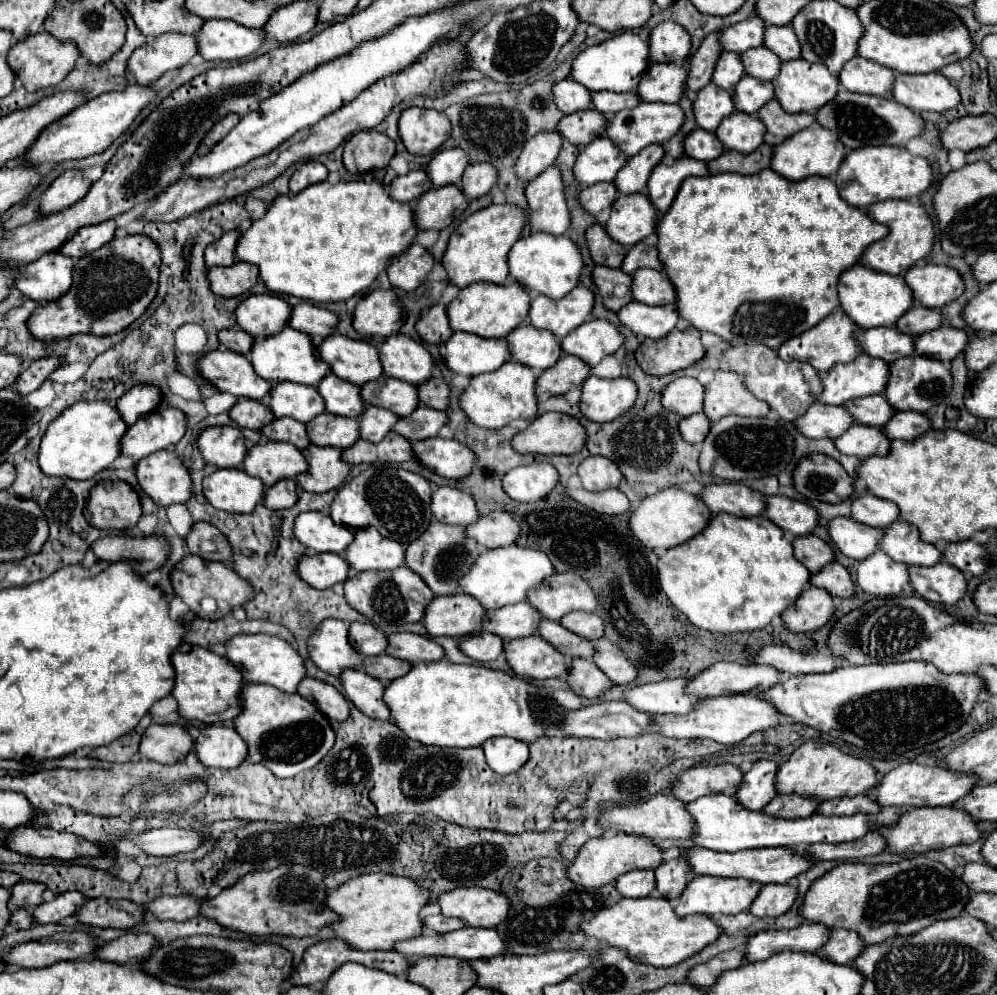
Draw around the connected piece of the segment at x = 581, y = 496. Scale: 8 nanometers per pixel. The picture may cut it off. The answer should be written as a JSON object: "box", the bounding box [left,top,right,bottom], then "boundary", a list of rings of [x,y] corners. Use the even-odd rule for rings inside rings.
{"box":[565,489,629,515],"boundary":[[[565,489],[565,495],[603,515],[623,515],[629,511],[629,499],[619,489],[607,489],[599,493],[589,493],[585,489]]]}

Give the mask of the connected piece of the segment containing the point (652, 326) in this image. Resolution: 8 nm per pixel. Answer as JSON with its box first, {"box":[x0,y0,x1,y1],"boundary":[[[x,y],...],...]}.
{"box":[617,301,679,339],"boundary":[[[637,301],[627,303],[617,317],[621,325],[625,325],[639,339],[661,339],[669,335],[679,321],[675,305],[649,307]]]}

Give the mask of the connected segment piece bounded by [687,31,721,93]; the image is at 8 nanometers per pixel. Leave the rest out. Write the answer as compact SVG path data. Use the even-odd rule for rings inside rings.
M715 31L701 43L701 47L689 59L689 79L687 79L689 93L697 93L701 87L705 87L711 81L711 73L719 55L721 47L717 43L717 31Z

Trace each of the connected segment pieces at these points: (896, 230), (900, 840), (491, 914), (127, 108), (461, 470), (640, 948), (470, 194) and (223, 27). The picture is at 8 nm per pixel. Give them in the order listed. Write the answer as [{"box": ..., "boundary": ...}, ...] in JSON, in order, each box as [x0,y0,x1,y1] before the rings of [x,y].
[{"box":[859,201,935,275],"boundary":[[[879,201],[867,209],[867,217],[889,227],[889,235],[885,239],[869,245],[859,259],[859,263],[869,269],[875,269],[879,273],[889,273],[889,275],[903,275],[909,267],[913,267],[917,261],[921,261],[933,247],[935,229],[933,229],[929,215],[921,207],[921,203]]]},{"box":[879,807,981,853],"boundary":[[[921,807],[921,809],[911,809],[905,811],[895,827],[889,829],[879,829],[879,833],[887,839],[889,851],[915,851],[915,853],[925,853],[931,849],[941,849],[941,847],[951,847],[951,845],[963,845],[963,843],[973,843],[981,837],[981,829],[977,827],[975,819],[969,819],[965,811],[957,807]]]},{"box":[437,887,511,927],"boundary":[[[461,887],[443,893],[437,903],[441,905],[441,911],[445,917],[459,917],[469,927],[497,927],[507,919],[507,911],[511,901],[501,895],[501,891],[489,891],[485,887]]]},{"box":[25,83,157,165],"boundary":[[[129,83],[123,91],[109,91],[95,99],[89,99],[83,107],[77,107],[77,111],[65,115],[65,119],[59,119],[57,123],[45,127],[45,131],[41,131],[33,147],[25,153],[25,159],[33,165],[43,165],[45,161],[69,161],[103,153],[129,129],[129,125],[137,119],[137,115],[151,101],[155,101],[155,97],[157,91],[153,91],[151,87]]]},{"box":[413,439,475,479],"boundary":[[[423,439],[413,443],[413,453],[423,467],[429,467],[441,477],[461,479],[471,473],[475,455],[455,439]]]},{"box":[581,897,719,967],"boundary":[[[641,897],[641,899],[621,899],[613,907],[599,911],[591,921],[581,925],[583,933],[607,941],[611,947],[629,951],[629,955],[639,963],[649,963],[655,967],[669,967],[693,957],[697,951],[705,949],[719,935],[719,925],[707,915],[687,915],[679,917],[665,897]]]},{"box":[457,163,497,201],"boundary":[[[473,163],[465,169],[465,175],[457,183],[461,193],[471,201],[483,197],[497,181],[497,171],[489,163]]]},{"box":[199,19,265,61],"boundary":[[[211,19],[199,31],[199,53],[207,61],[235,61],[253,55],[265,43],[263,29],[247,29],[227,19]]]}]

